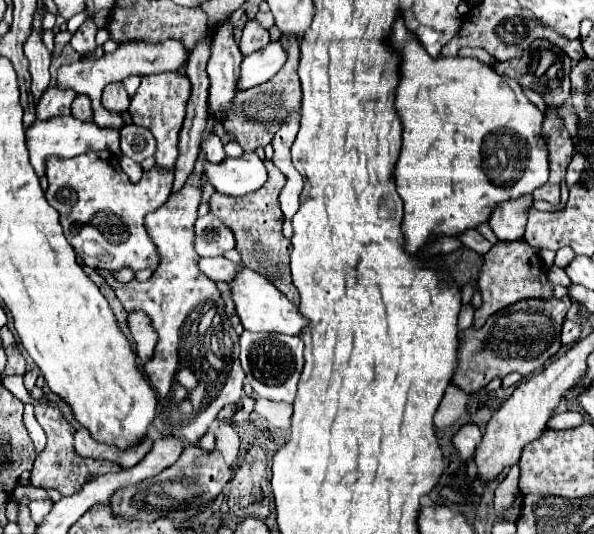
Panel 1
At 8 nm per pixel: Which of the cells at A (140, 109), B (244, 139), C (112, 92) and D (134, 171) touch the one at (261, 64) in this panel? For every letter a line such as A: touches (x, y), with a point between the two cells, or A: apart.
A: apart
B: touches (274, 74)
C: apart
D: apart

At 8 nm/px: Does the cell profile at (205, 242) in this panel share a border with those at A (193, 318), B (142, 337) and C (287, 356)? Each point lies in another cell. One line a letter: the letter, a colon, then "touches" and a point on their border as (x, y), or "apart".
A: touches (194, 239)
B: apart
C: apart

